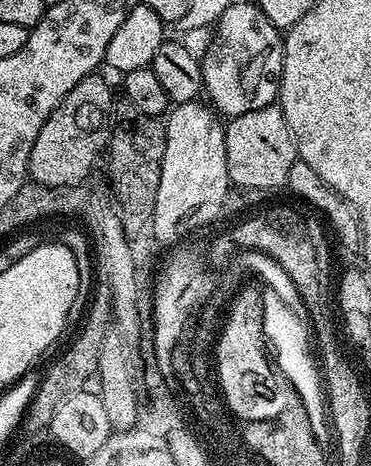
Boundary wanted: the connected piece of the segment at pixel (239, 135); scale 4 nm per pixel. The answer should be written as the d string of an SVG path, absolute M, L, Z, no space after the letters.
M272 104L230 119L225 126L227 181L241 189L278 188L297 158L295 135L287 127L283 111Z

